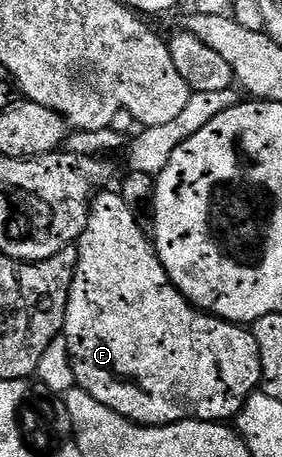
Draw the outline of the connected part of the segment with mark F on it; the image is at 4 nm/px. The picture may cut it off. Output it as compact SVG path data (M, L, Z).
M111 191L96 192L91 202L91 214L87 220L87 226L78 239L79 262L69 291L69 303L63 324L62 336L67 339L76 386L93 395L97 403L117 411L117 415L135 421L138 425L175 425L178 421L227 423L238 418L240 411L243 410L243 402L260 388L263 380L261 351L257 347L254 332L250 328L236 325L234 321L222 321L219 317L204 313L196 309L186 297L181 296L179 288L168 279L165 267L156 255L155 246L149 240L148 234L147 237L143 234L143 229L139 226L140 218L124 203L118 192L107 192Z

